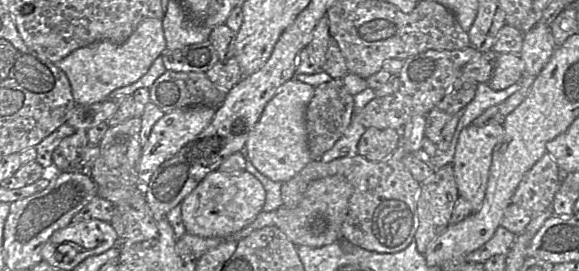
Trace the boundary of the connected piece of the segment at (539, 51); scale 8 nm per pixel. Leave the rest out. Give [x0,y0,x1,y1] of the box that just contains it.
[519,22,556,77]

